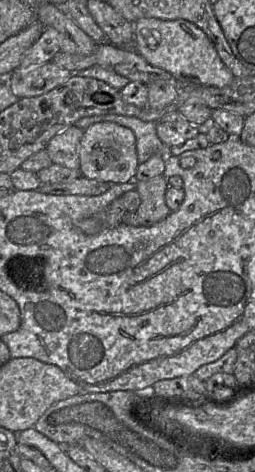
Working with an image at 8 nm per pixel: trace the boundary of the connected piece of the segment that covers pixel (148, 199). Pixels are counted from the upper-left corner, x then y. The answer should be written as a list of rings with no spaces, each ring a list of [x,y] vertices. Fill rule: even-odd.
[[[160,176],[136,184],[140,196],[140,206],[136,211],[140,226],[150,227],[164,220],[172,212],[165,202],[169,187],[167,179]]]

